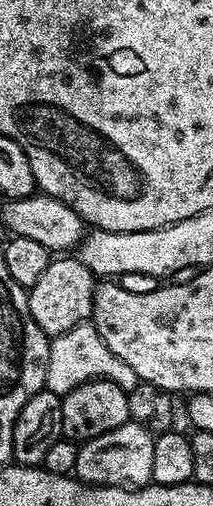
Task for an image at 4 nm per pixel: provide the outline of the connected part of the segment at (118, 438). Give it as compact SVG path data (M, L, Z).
M132 420L124 422L119 428L111 428L111 432L103 432L103 436L95 436L91 441L78 445L73 474L91 486L148 486L153 482L151 459L155 457L154 437L153 431L146 426Z

